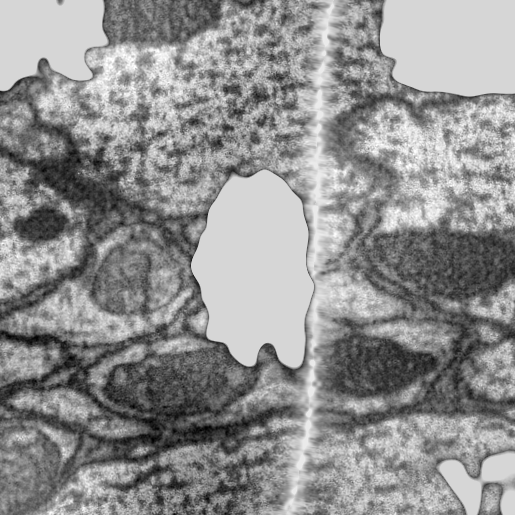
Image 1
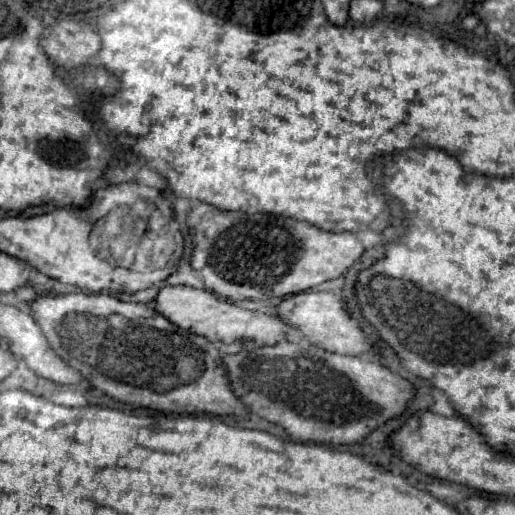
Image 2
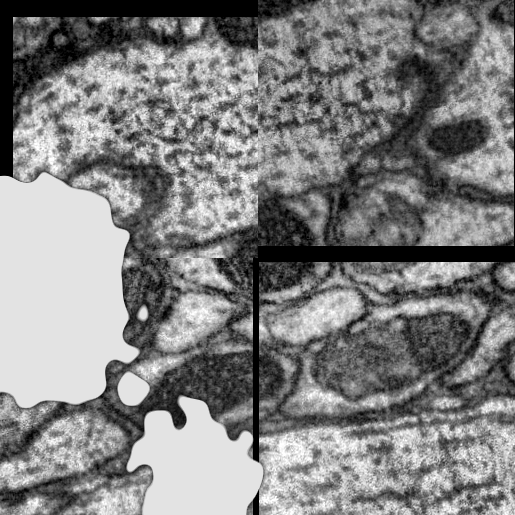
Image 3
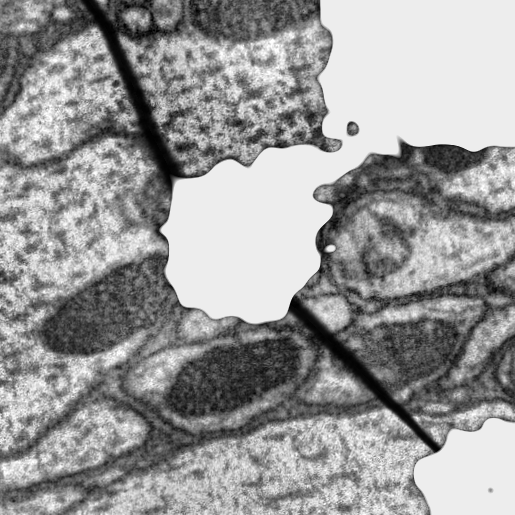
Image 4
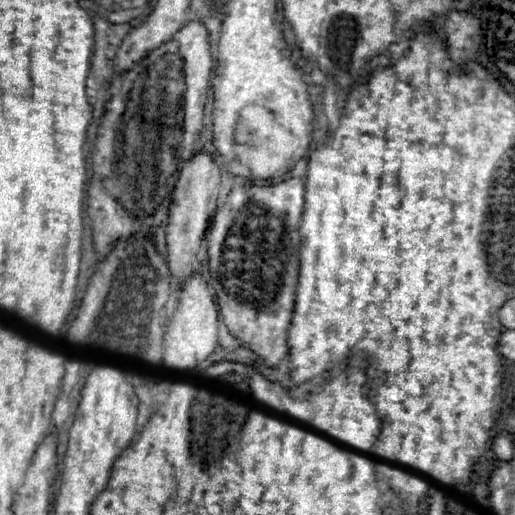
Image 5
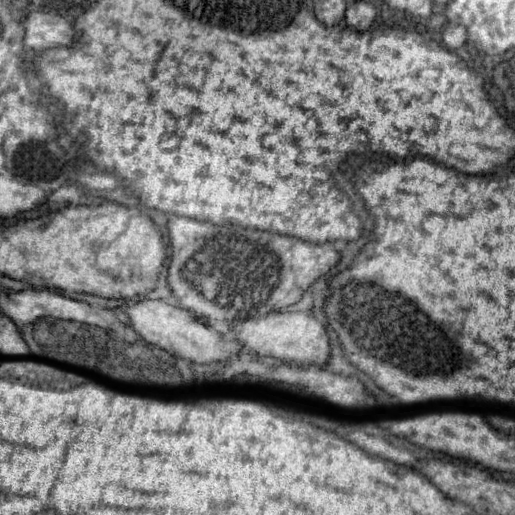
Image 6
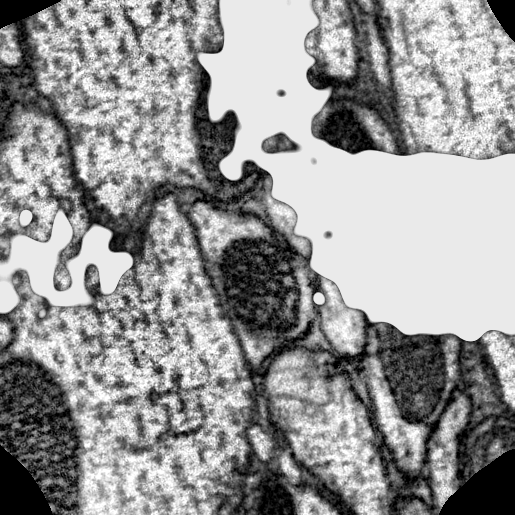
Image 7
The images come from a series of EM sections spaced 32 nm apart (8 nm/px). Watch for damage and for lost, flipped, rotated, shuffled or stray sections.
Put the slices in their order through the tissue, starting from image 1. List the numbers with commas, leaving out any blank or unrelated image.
1, 2, 3, 4, 5, 6, 7

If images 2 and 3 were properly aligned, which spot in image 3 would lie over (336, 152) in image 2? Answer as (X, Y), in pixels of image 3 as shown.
(190, 169)

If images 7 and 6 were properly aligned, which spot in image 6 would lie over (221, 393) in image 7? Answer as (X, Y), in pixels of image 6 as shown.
(158, 173)

